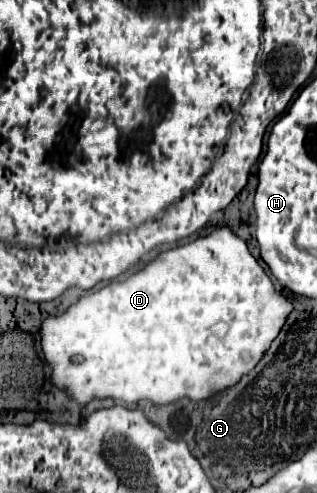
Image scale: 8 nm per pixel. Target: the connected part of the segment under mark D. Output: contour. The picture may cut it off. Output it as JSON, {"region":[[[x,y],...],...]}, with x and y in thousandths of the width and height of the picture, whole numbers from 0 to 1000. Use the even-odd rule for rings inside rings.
{"region":[[[694,462],[694,467],[675,467],[650,483],[625,483],[612,491],[587,495],[587,499],[562,499],[562,503],[543,503],[530,511],[511,511],[448,552],[404,564],[397,572],[353,572],[353,576],[328,580],[322,588],[309,588],[297,596],[259,600],[233,621],[215,625],[208,637],[177,641],[177,645],[145,645],[132,653],[132,665],[126,665],[126,673],[132,673],[132,714],[164,742],[170,779],[215,791],[221,803],[252,819],[271,819],[290,807],[334,807],[334,803],[385,807],[410,819],[429,819],[435,811],[454,811],[454,807],[486,815],[486,819],[530,819],[530,815],[562,811],[574,803],[599,803],[606,811],[644,811],[669,795],[694,795],[694,791],[744,779],[770,759],[782,759],[820,734],[820,722],[839,714],[845,698],[877,682],[877,673],[883,673],[883,665],[890,665],[915,629],[921,629],[921,617],[896,600],[871,596],[858,568],[845,564],[833,544],[808,531],[808,523],[789,515],[776,491],[763,491],[751,479],[738,479],[726,462]],[[233,722],[259,722],[265,734],[227,738]]]}

